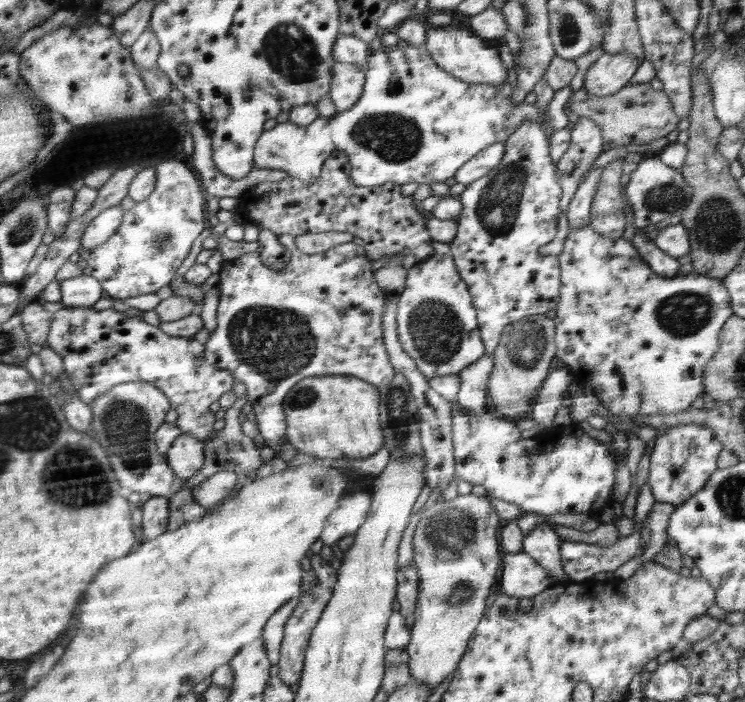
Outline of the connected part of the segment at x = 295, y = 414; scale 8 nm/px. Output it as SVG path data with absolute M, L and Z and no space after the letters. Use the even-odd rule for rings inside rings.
M351 375L312 376L291 389L283 403L286 410L288 442L303 454L325 459L363 459L381 450L382 430L380 430L379 408L381 395L379 388Z

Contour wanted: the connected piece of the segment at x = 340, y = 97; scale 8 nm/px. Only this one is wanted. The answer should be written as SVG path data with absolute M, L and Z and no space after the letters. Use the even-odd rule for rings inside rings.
M335 62L330 98L337 112L344 112L354 107L362 98L365 86L364 70L358 68L356 64Z

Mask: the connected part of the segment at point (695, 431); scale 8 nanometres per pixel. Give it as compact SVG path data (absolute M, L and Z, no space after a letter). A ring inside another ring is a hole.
M680 424L666 429L653 446L649 468L649 484L656 502L678 506L692 498L706 484L717 467L716 461L724 446L715 438L714 431L698 424Z

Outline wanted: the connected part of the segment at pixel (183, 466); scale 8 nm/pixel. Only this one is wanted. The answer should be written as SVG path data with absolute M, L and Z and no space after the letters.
M188 434L176 440L168 458L180 478L187 481L203 470L207 462L206 447L206 442Z

